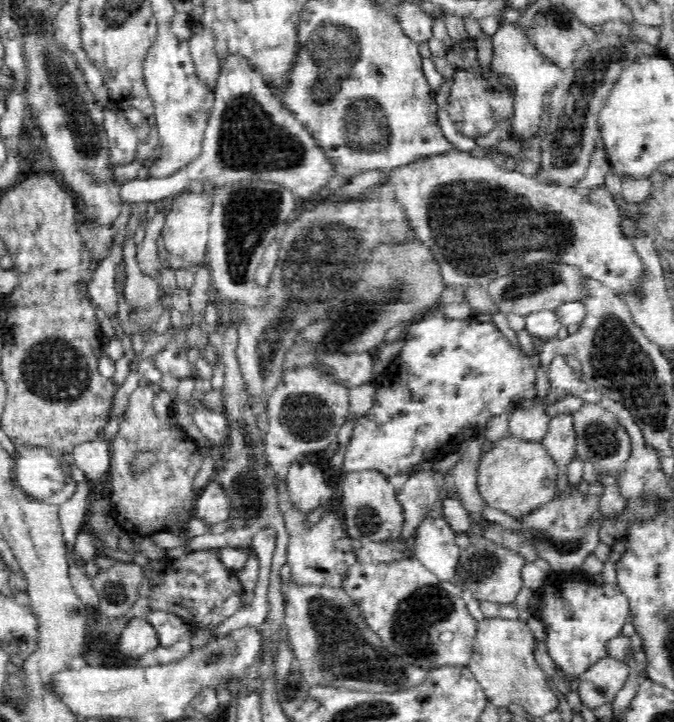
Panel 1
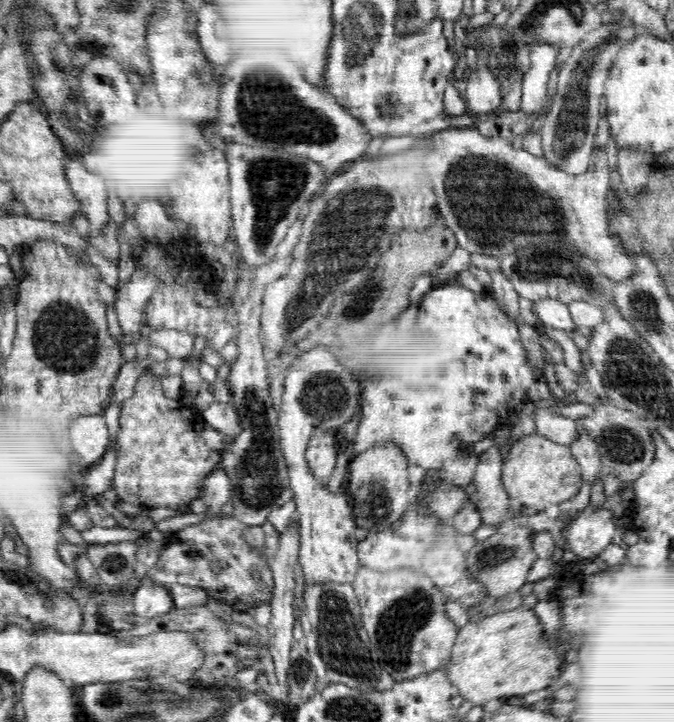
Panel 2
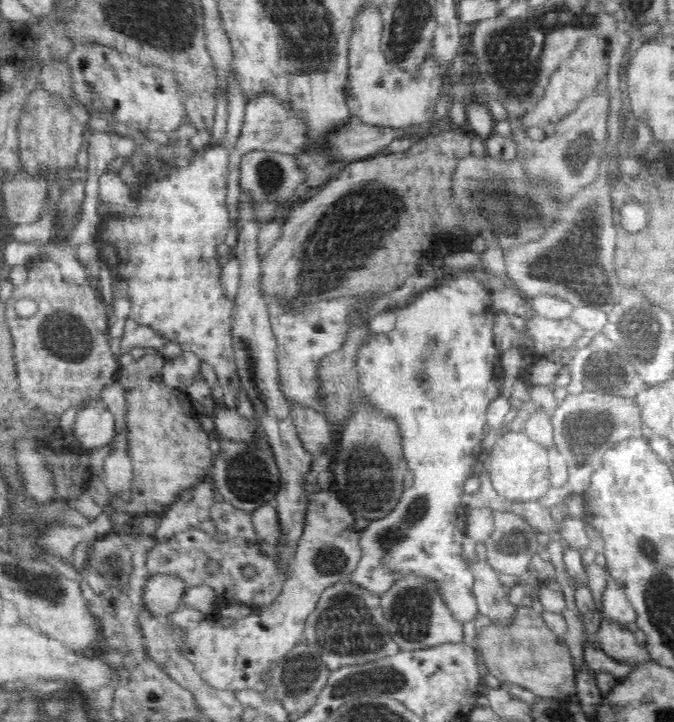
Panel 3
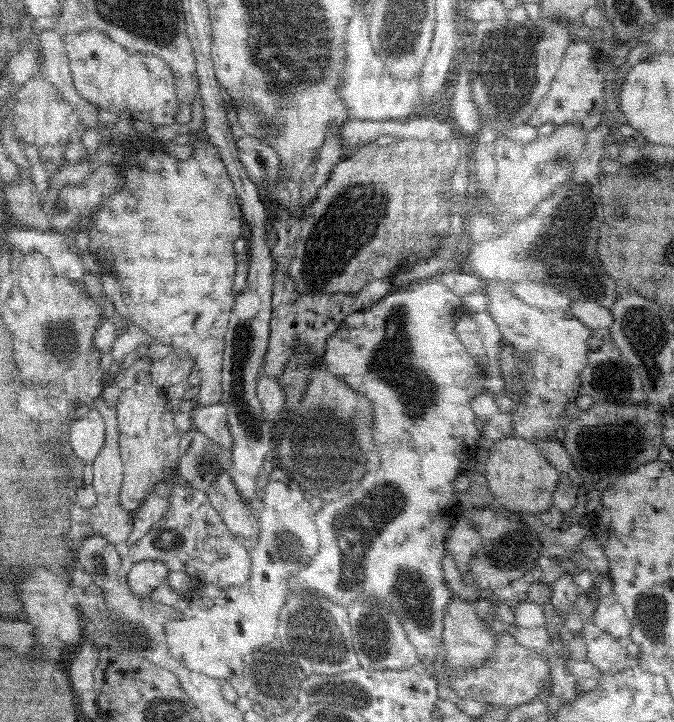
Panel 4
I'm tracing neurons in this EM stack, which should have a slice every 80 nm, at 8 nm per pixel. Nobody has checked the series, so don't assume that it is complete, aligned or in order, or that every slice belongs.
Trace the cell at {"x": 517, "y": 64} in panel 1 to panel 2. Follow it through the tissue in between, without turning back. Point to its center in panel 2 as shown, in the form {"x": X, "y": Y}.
{"x": 543, "y": 59}

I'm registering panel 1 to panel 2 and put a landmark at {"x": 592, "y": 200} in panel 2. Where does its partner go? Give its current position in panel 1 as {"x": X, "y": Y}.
{"x": 592, "y": 207}

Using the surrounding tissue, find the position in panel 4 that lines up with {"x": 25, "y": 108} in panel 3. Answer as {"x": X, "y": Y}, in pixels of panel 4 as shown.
{"x": 22, "y": 100}

